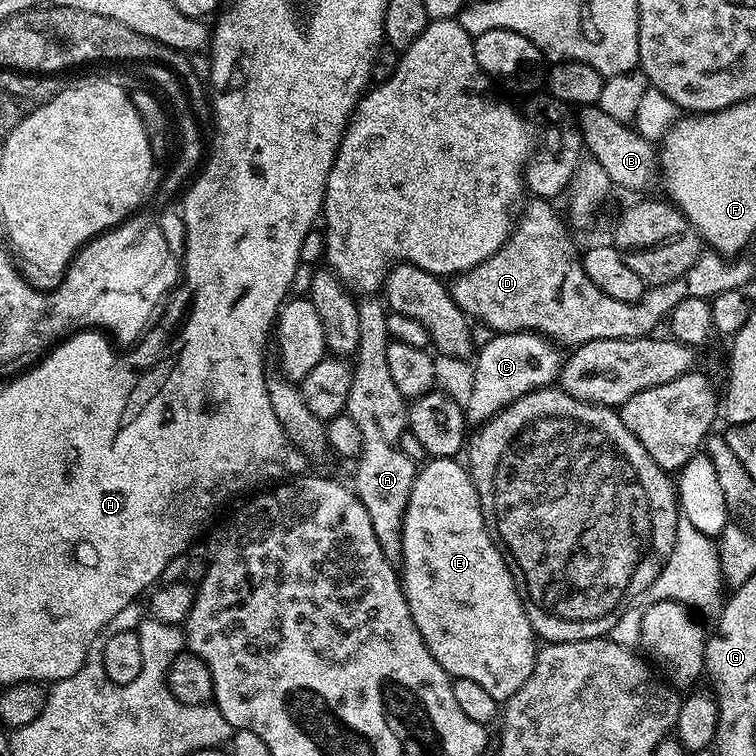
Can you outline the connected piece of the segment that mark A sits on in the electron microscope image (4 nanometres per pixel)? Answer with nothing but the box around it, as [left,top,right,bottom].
[346,296,417,566]

